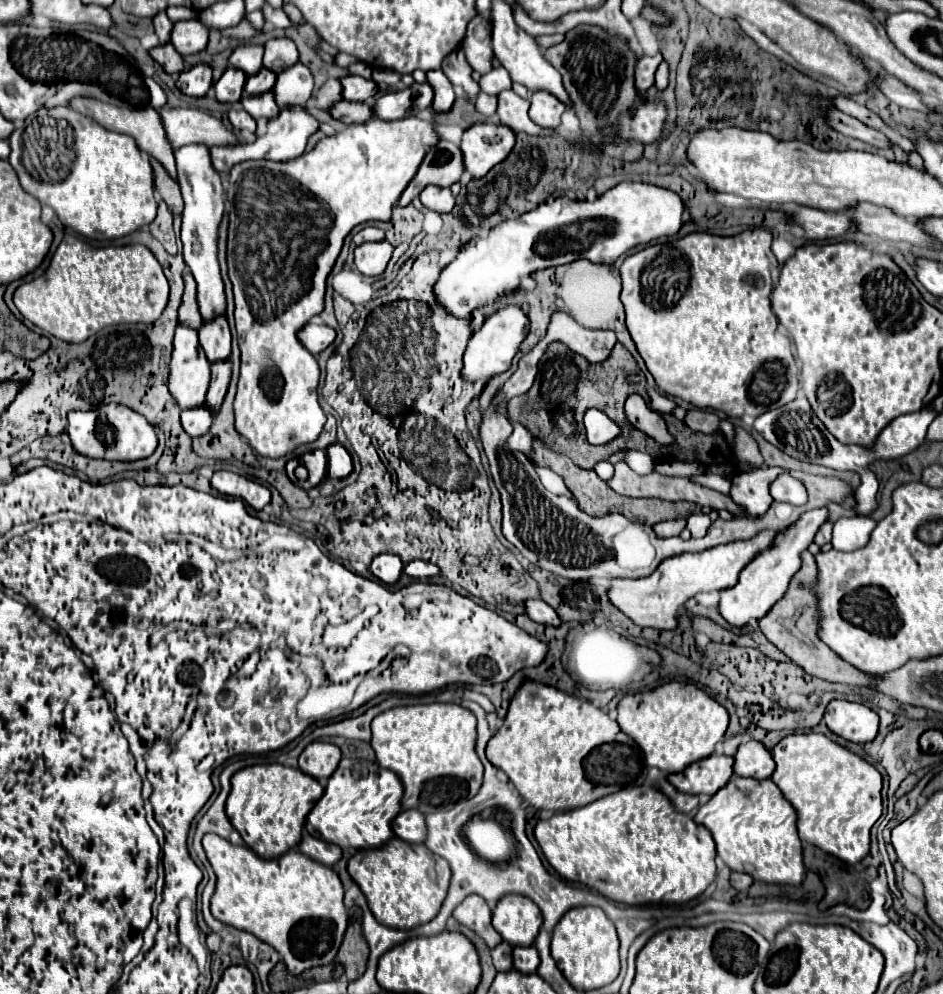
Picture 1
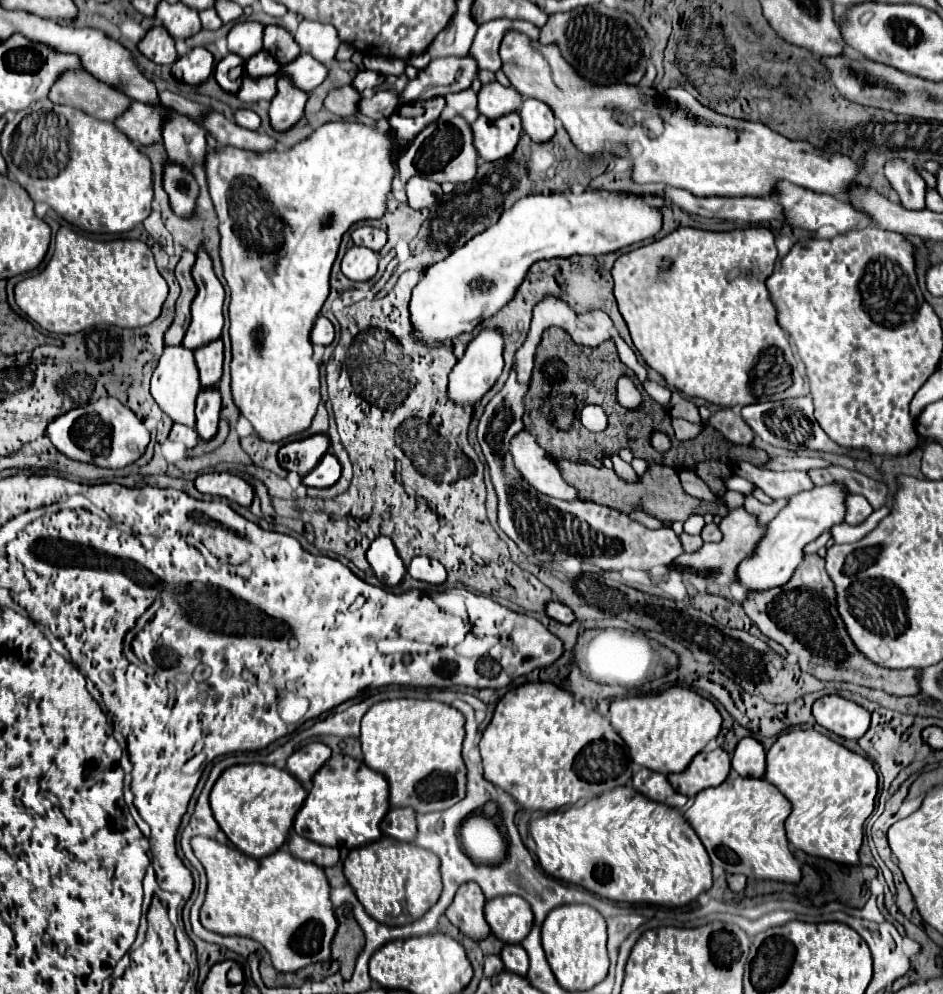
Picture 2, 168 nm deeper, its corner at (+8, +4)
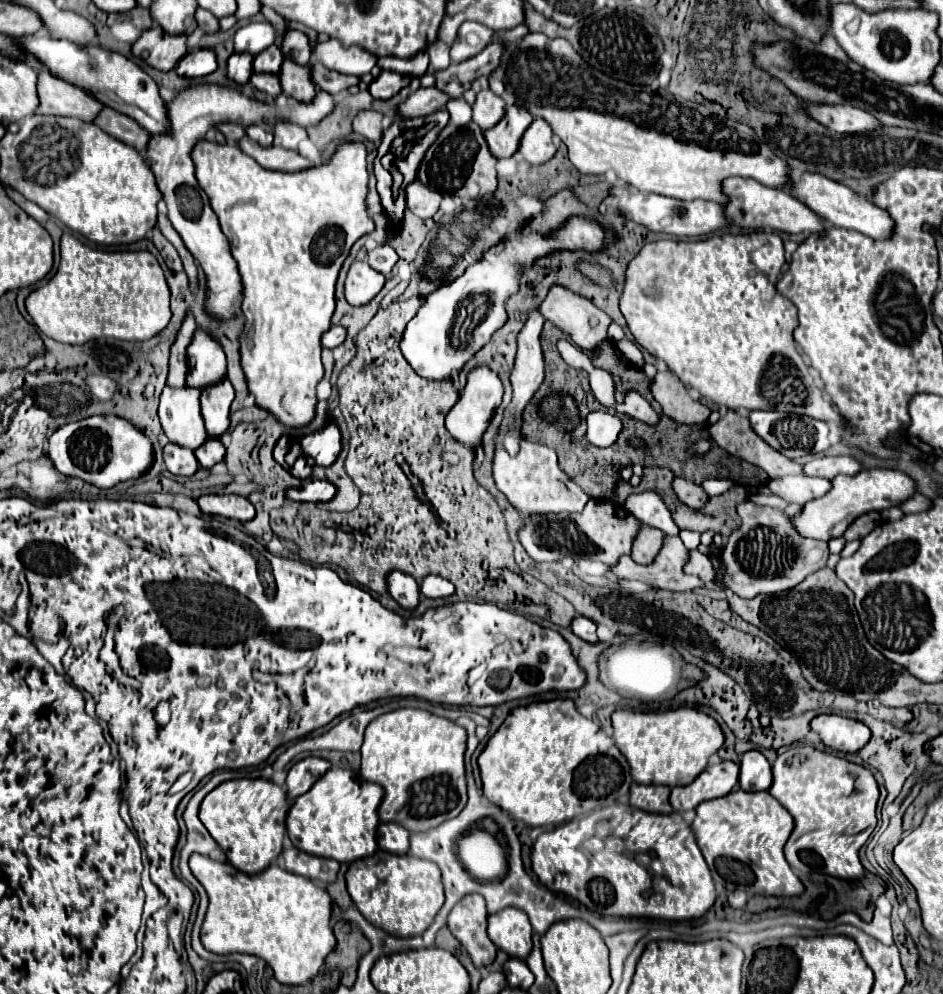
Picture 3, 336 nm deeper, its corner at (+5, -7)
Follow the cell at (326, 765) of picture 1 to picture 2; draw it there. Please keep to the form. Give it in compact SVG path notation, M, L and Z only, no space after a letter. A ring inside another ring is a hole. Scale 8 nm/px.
M308 743L288 757L288 771L306 787L328 759L330 749L324 743Z

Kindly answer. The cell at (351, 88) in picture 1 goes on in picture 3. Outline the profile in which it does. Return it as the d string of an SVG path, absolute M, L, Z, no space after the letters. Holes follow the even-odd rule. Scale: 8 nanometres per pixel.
M381 72L369 86L369 92L373 98L381 98L381 100L387 100L391 96L395 96L403 86L409 84L409 76L403 76L403 74L397 74L397 72Z

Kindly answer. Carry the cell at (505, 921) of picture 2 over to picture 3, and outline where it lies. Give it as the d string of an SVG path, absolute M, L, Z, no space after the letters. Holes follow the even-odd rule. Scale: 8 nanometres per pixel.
M505 908L489 916L487 934L491 942L513 958L527 958L533 948L533 928L527 914L519 908Z

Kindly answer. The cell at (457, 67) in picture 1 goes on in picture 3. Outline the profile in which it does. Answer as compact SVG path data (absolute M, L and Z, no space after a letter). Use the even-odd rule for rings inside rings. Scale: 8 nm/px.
M463 22L459 26L455 42L451 44L451 62L463 62L473 58L491 40L493 40L493 30L475 22Z

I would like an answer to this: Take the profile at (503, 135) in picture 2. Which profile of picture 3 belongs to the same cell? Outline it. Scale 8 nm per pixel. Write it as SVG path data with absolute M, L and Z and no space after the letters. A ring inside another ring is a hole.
M509 106L505 118L491 130L483 132L491 154L497 158L511 158L517 152L521 136L531 122L533 118L525 108Z

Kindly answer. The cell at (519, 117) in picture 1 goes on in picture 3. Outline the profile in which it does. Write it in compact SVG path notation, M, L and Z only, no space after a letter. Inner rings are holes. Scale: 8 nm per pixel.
M485 90L477 94L477 100L473 104L473 120L479 124L481 130L489 130L495 124L499 124L505 112L507 112L505 100L495 92Z

